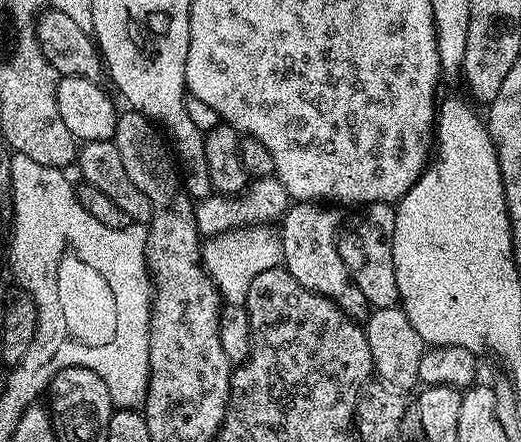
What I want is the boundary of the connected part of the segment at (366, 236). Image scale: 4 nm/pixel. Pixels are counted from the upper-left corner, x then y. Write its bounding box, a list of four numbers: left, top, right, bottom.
[338,203,398,308]

